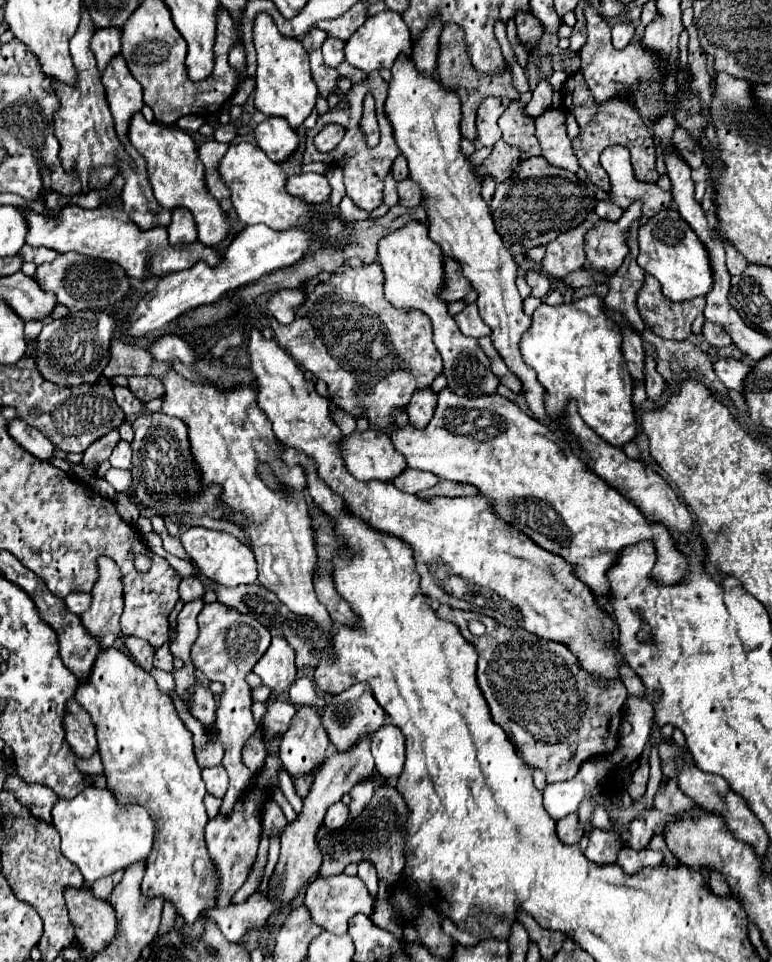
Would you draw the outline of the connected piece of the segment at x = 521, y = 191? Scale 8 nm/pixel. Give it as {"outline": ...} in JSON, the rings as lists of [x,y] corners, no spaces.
{"outline":[[[528,157],[520,161],[516,173],[512,173],[508,181],[498,183],[490,209],[504,245],[522,245],[530,249],[548,245],[560,233],[580,225],[592,213],[594,199],[596,195],[590,181],[580,181],[576,173],[554,167],[544,157]]]}

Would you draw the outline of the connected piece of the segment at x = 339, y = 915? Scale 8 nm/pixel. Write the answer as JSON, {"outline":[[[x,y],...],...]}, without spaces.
{"outline":[[[340,873],[334,877],[318,877],[316,881],[312,881],[306,889],[304,905],[308,907],[312,921],[316,921],[316,925],[320,925],[322,929],[326,929],[330,933],[344,935],[348,929],[350,917],[354,917],[356,913],[372,915],[374,897],[366,891],[366,885],[358,877],[350,877],[346,873]]]}

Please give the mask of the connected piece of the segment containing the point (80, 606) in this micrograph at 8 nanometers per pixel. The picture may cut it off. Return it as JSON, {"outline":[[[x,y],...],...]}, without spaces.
{"outline":[[[70,593],[64,601],[66,601],[68,611],[80,615],[80,613],[84,613],[84,611],[88,609],[88,605],[92,603],[92,593]]]}

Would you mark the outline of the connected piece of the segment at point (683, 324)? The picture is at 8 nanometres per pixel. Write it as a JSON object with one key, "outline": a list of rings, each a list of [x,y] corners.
{"outline":[[[646,277],[638,291],[636,307],[646,327],[662,339],[688,339],[694,319],[704,311],[704,297],[688,301],[670,301],[662,295],[660,283],[654,277]]]}

